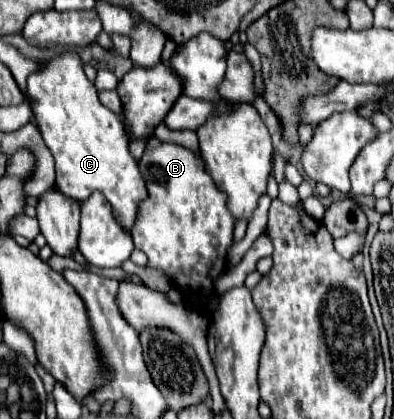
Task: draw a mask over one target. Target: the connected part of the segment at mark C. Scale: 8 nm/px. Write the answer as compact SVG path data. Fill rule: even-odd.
M64 52L56 58L42 62L40 70L32 72L28 76L26 100L32 108L34 122L40 128L40 134L42 134L46 146L50 148L54 160L56 160L56 184L58 184L58 188L66 196L76 198L80 202L84 202L94 190L100 190L106 196L106 200L112 204L116 218L126 228L132 228L134 218L136 218L136 210L138 210L138 202L142 198L146 198L146 186L144 186L142 176L138 172L138 164L128 150L130 136L124 130L120 116L116 112L112 112L110 108L106 108L98 100L98 90L86 78L84 64L82 64L80 56L76 52Z

